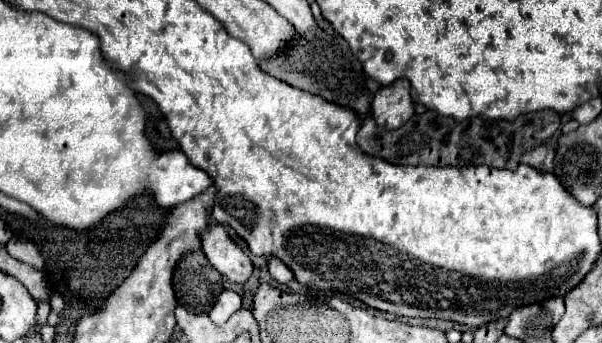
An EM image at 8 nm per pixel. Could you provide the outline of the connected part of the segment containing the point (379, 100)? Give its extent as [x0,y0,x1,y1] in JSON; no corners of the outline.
[371,78,413,130]

